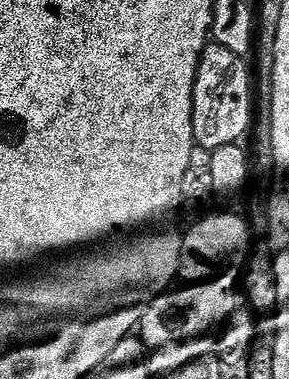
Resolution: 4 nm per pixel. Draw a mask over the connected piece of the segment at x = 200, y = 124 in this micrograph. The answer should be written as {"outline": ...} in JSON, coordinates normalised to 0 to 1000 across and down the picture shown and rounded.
{"outline":[[[720,116],[706,127],[702,142],[689,150],[689,174],[675,185],[675,251],[668,253],[668,338],[675,340],[675,372],[692,388],[709,391],[706,398],[727,401],[765,391],[768,385],[810,385],[830,369],[827,364],[858,361],[862,346],[875,332],[875,195],[855,187],[851,161],[837,150],[810,145],[806,137],[789,132],[772,121],[754,121],[747,116]]]}

